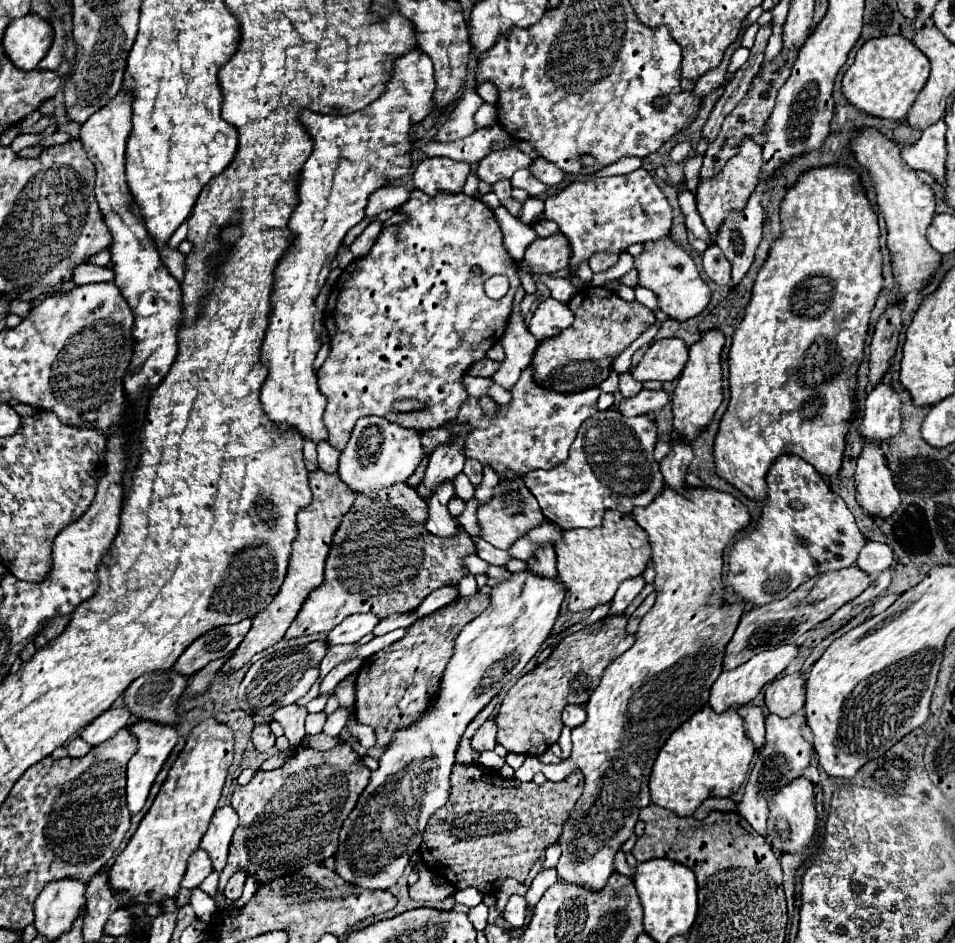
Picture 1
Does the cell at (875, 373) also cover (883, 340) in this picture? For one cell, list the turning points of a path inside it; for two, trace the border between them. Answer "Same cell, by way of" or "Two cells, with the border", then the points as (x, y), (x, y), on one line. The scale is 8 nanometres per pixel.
Same cell, by way of (878, 357)

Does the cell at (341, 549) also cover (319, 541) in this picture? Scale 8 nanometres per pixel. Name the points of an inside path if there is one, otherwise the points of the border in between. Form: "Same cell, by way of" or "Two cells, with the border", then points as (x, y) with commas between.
Two cells, with the border (295, 617), (299, 614), (309, 593), (312, 593), (323, 584), (325, 563), (333, 544), (335, 531), (341, 525), (342, 518), (353, 507), (356, 494)

